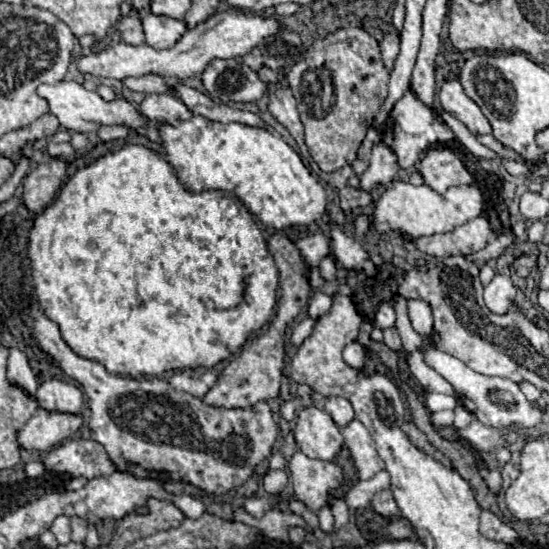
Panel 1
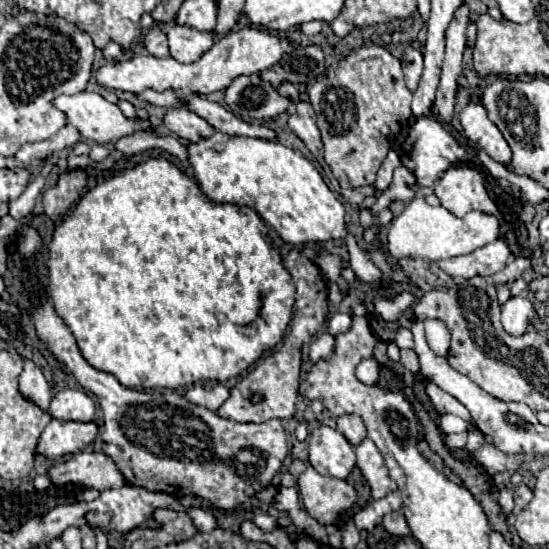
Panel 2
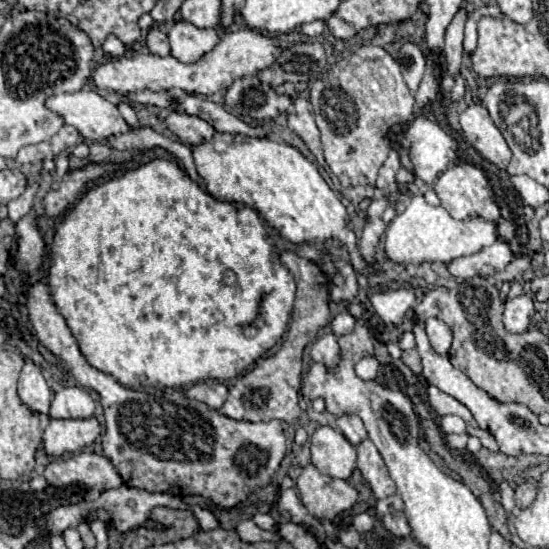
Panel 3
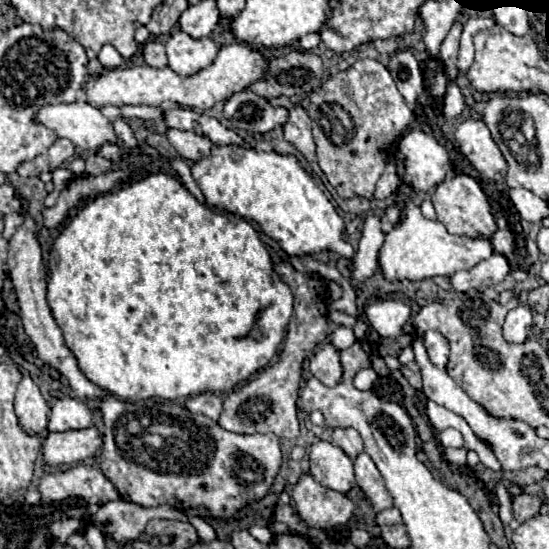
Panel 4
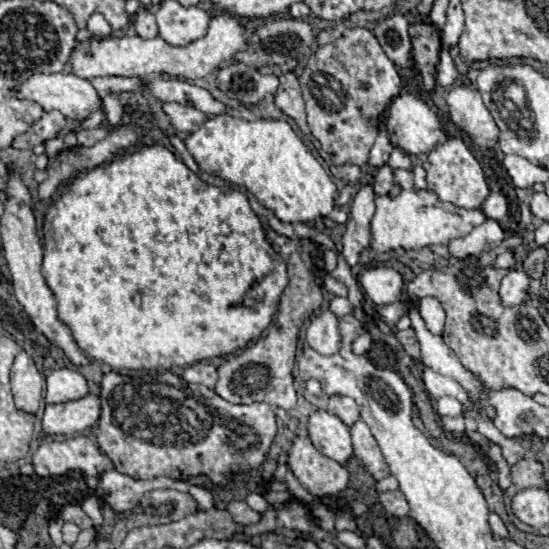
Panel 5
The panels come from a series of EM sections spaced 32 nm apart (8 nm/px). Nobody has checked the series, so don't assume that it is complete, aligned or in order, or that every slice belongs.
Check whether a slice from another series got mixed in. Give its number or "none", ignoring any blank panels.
none

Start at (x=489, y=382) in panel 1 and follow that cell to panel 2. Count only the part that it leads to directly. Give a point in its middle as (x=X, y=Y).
(x=514, y=427)

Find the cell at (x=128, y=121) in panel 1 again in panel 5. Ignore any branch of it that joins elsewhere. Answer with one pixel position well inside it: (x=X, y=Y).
(x=76, y=97)

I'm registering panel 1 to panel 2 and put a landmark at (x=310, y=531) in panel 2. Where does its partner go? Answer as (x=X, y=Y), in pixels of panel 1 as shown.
(x=300, y=514)

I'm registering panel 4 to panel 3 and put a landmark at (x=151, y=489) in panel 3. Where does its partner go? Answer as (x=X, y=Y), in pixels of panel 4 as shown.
(x=148, y=502)

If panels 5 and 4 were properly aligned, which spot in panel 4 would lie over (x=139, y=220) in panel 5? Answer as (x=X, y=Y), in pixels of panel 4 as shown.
(x=146, y=249)

